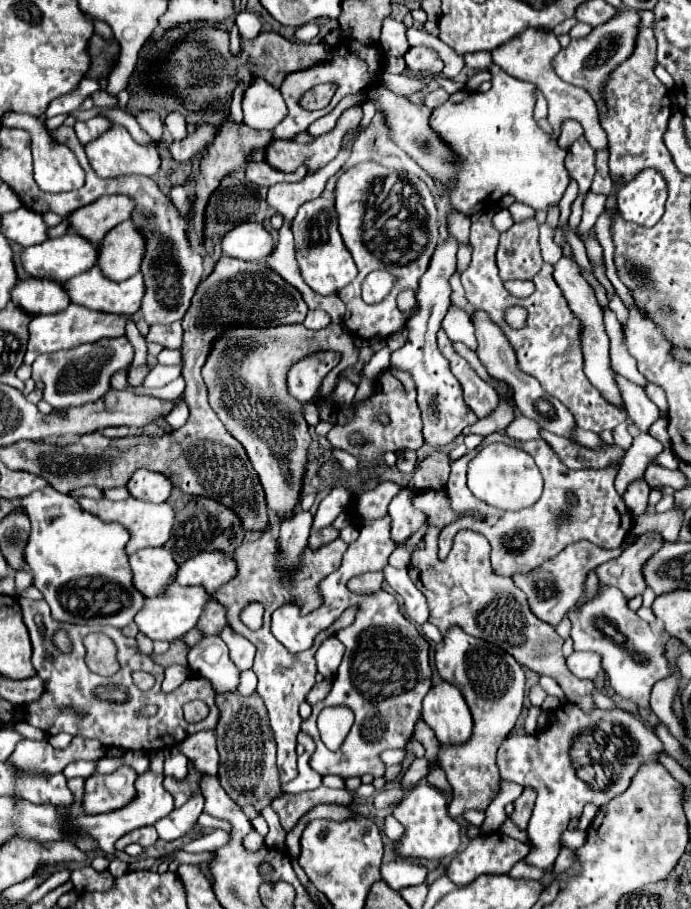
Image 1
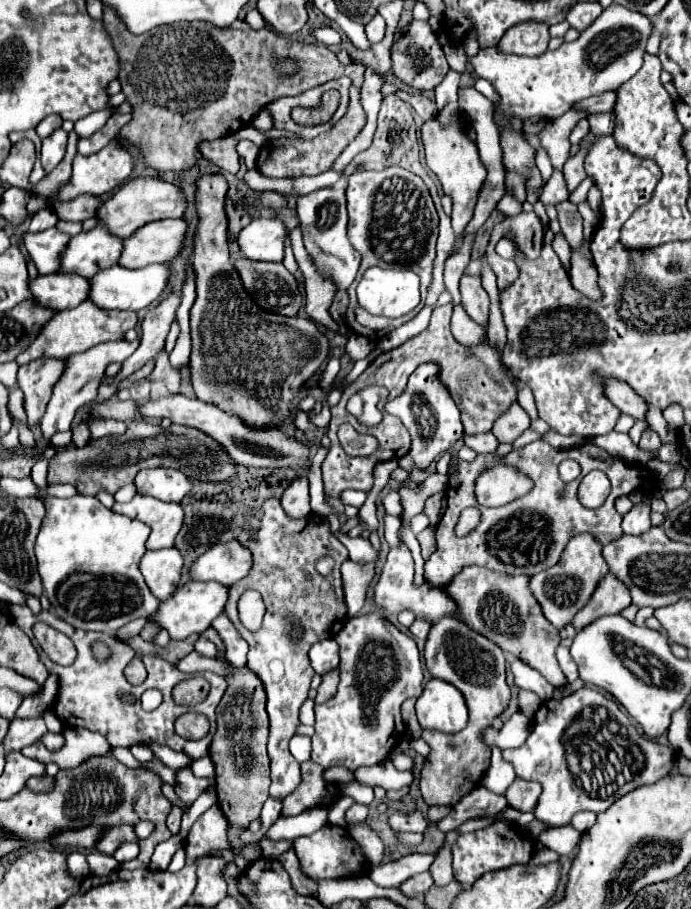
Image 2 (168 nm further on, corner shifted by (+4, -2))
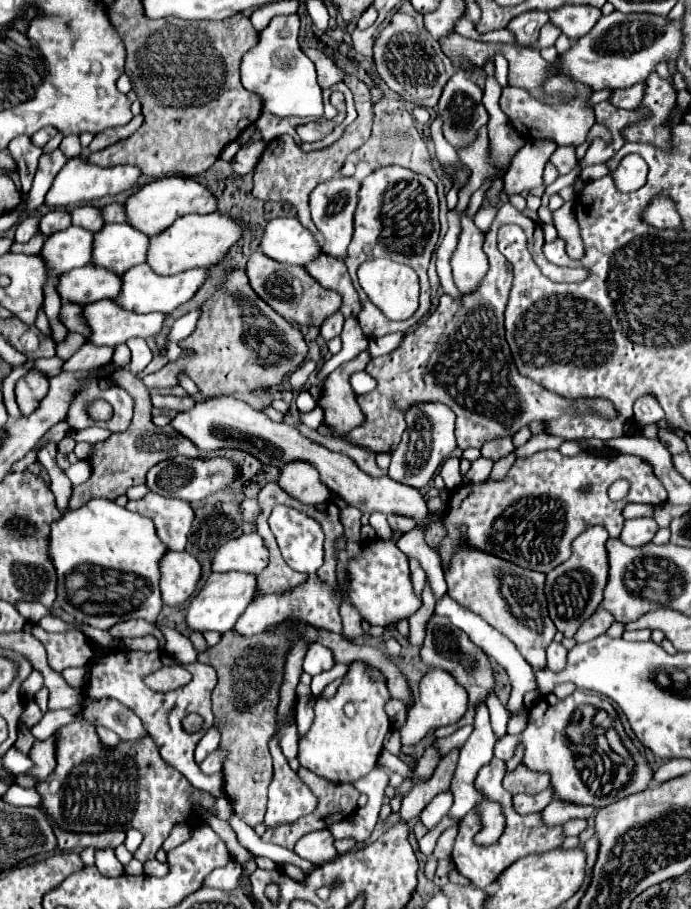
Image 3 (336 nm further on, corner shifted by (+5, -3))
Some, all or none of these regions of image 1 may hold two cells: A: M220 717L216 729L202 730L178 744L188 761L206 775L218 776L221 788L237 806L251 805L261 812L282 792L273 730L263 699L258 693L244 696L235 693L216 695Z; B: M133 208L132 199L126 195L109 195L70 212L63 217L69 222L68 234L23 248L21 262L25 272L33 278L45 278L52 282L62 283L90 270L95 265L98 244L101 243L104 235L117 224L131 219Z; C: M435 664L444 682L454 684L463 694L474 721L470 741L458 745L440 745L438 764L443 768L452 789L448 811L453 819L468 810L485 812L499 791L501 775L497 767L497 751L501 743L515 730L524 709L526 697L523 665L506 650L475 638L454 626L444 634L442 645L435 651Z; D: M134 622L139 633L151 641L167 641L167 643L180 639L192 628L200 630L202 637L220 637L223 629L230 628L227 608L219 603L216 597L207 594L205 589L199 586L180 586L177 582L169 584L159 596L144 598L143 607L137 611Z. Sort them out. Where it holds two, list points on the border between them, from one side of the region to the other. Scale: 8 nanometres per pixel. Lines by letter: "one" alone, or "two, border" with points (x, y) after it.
A: two, border (216, 729), (216, 750), (219, 755), (217, 774)
B: two, border (69, 233), (74, 233), (97, 245)
C: one
D: two, border (213, 596), (203, 605), (195, 624), (196, 627)

